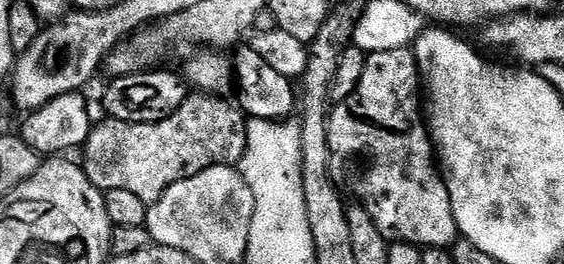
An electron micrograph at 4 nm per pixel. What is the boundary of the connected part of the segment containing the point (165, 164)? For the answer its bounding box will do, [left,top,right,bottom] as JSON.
[82,91,248,203]

